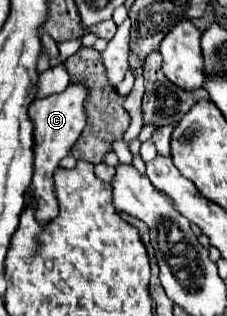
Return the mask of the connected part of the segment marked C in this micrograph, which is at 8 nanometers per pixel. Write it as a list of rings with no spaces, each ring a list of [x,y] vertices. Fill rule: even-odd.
[[[70,82],[68,88],[60,94],[52,94],[46,98],[36,98],[30,104],[30,118],[34,120],[34,178],[30,184],[30,196],[36,196],[40,202],[38,220],[46,222],[58,214],[58,198],[54,190],[54,170],[58,168],[60,160],[70,154],[70,148],[82,134],[88,114],[86,102],[90,96],[90,88],[84,82]]]

